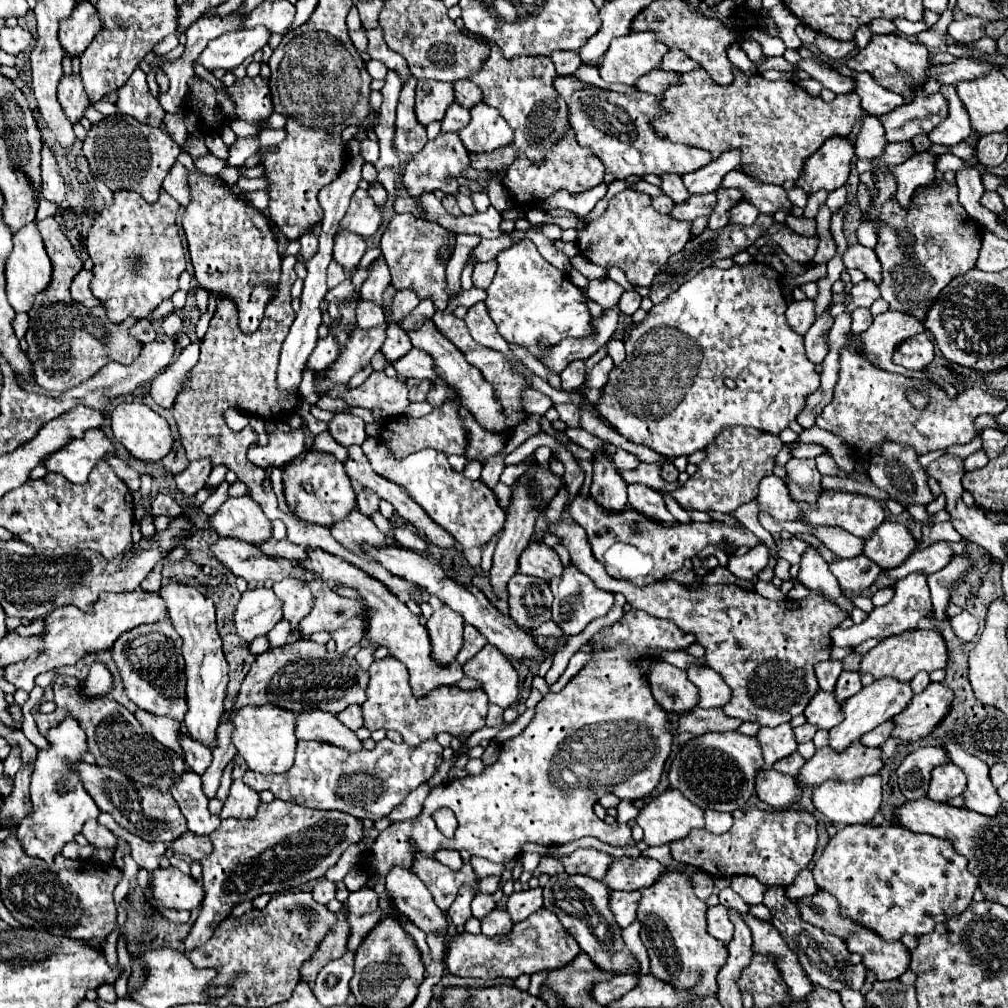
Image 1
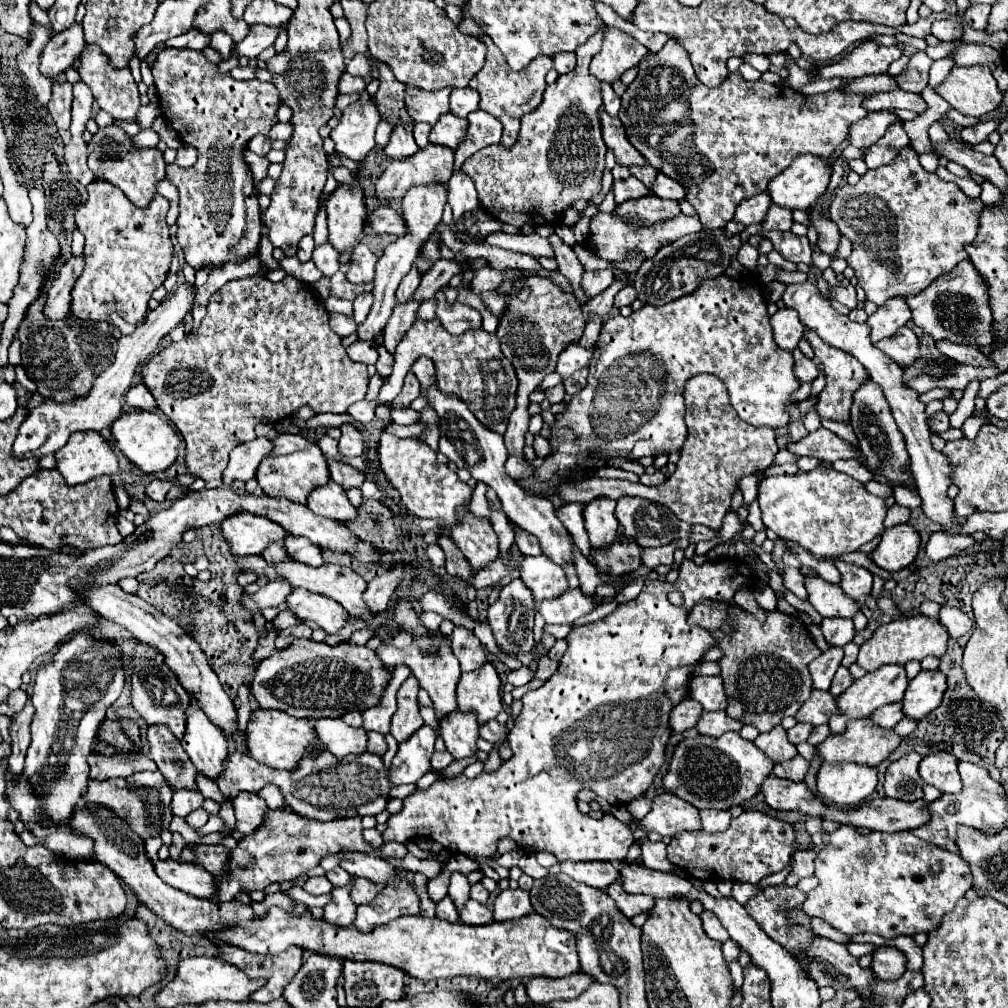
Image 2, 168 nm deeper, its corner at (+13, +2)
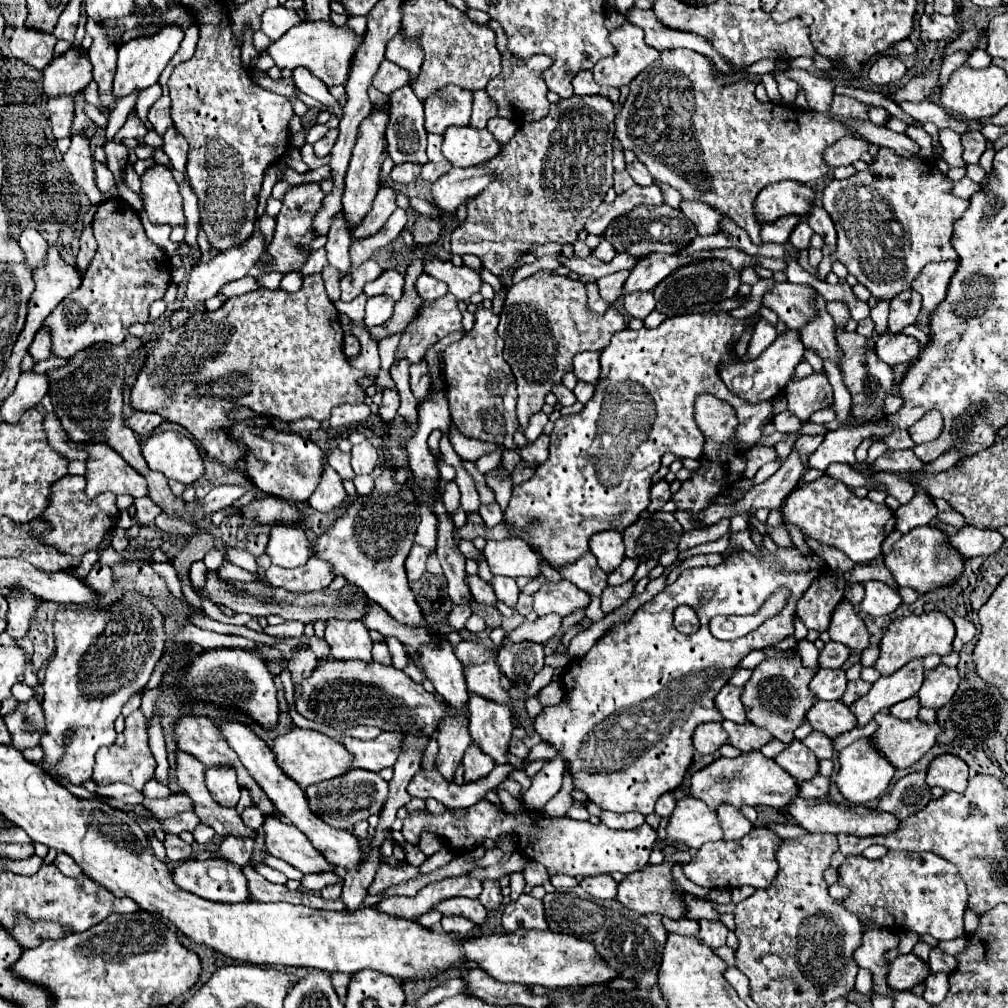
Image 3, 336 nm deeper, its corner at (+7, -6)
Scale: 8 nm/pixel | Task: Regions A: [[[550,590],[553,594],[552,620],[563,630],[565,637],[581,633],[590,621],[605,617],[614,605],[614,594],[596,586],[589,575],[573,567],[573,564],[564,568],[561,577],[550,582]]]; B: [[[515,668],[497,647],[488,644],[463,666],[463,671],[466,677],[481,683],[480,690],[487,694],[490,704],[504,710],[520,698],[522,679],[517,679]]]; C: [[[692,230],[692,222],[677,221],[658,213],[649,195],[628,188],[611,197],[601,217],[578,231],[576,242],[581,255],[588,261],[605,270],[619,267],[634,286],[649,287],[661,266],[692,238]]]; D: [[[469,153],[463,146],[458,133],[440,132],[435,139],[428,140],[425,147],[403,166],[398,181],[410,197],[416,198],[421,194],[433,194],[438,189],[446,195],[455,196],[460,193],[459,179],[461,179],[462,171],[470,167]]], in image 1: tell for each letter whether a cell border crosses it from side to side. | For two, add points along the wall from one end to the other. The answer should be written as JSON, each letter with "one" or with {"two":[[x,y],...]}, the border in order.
{"A":"one","B":"one","C":"one","D":"one"}

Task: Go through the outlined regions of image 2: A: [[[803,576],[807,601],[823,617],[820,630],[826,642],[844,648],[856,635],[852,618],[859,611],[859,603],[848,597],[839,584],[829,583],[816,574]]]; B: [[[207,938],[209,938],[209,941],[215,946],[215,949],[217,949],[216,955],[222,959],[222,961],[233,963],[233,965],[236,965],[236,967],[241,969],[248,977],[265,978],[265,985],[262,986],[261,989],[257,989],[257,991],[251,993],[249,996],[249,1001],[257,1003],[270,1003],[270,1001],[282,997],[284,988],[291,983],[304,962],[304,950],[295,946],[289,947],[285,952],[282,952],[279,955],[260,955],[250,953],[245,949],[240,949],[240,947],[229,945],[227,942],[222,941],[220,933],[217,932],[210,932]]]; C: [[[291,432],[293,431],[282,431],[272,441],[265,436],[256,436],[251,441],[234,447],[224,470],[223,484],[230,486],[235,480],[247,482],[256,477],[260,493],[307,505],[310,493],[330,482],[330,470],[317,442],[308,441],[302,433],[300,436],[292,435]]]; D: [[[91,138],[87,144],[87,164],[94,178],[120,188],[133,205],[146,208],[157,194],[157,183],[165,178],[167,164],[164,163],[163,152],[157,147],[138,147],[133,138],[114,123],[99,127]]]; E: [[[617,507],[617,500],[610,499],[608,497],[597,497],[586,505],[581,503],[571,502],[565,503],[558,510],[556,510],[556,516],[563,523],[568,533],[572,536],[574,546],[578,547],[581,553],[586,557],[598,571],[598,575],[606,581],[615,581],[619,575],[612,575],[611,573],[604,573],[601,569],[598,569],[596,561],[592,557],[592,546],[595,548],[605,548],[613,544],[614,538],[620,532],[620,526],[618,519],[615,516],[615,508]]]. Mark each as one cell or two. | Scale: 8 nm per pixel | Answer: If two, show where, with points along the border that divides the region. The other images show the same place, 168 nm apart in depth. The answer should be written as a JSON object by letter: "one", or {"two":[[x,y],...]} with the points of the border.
{"A":{"two":[[823,618],[825,616],[845,616],[851,618]]},"B":"one","C":{"two":[[272,441],[269,452],[261,460],[255,471],[255,476]]},"D":"one","E":{"two":[[584,505],[582,507],[583,526],[592,545]]}}

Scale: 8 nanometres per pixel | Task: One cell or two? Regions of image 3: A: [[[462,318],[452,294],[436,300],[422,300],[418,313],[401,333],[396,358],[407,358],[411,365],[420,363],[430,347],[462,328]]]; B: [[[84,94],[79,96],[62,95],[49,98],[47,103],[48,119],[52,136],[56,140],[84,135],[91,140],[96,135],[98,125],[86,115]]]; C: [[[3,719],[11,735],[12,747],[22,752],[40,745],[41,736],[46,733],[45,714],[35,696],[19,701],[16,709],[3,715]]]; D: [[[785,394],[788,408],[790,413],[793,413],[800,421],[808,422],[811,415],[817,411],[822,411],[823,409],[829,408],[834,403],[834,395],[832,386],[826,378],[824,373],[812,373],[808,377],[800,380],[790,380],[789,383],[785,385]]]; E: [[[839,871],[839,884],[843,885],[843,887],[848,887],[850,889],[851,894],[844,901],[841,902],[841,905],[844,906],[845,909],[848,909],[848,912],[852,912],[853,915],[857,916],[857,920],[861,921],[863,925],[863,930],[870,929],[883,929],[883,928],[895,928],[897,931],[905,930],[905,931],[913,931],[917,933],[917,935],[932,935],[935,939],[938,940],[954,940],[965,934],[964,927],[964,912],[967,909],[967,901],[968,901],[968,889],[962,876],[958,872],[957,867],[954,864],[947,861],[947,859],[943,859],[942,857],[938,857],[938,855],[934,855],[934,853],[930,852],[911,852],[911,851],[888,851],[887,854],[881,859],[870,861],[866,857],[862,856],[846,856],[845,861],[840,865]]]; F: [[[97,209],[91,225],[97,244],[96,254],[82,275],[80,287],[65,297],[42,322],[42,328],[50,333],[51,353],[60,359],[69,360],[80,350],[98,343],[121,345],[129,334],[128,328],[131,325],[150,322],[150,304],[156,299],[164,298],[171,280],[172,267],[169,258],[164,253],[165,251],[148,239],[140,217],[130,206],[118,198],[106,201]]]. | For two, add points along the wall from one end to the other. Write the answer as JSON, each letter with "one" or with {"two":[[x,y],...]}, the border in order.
{"A":"one","B":{"two":[[76,97],[74,100],[73,117],[71,119],[70,137]]},"C":"one","D":"one","E":"one","F":"one"}

